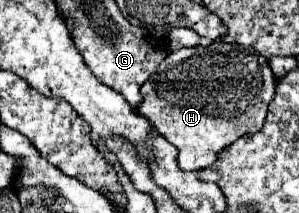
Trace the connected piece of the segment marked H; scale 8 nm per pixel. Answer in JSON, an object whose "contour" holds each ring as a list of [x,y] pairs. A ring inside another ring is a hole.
{"contour":[[[215,41],[209,47],[197,45],[189,49],[179,49],[169,53],[157,71],[141,87],[143,103],[139,111],[143,117],[155,123],[157,131],[177,147],[177,163],[183,171],[201,171],[209,167],[217,155],[237,141],[241,135],[261,131],[269,103],[275,95],[275,75],[265,57],[257,55],[253,47],[237,47],[225,41]]]}

